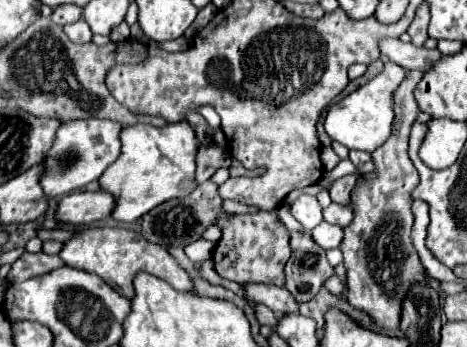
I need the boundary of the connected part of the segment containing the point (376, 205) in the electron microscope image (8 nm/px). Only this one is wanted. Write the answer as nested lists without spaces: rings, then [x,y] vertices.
[[[408,70],[408,76],[394,92],[396,120],[392,122],[392,136],[372,152],[378,176],[370,182],[360,178],[352,190],[354,220],[344,228],[344,240],[340,244],[348,270],[348,302],[368,312],[380,328],[398,328],[402,298],[414,282],[426,284],[418,252],[410,242],[410,230],[414,224],[410,192],[418,184],[418,172],[408,156],[410,126],[420,112],[412,92],[422,76],[422,72]]]

